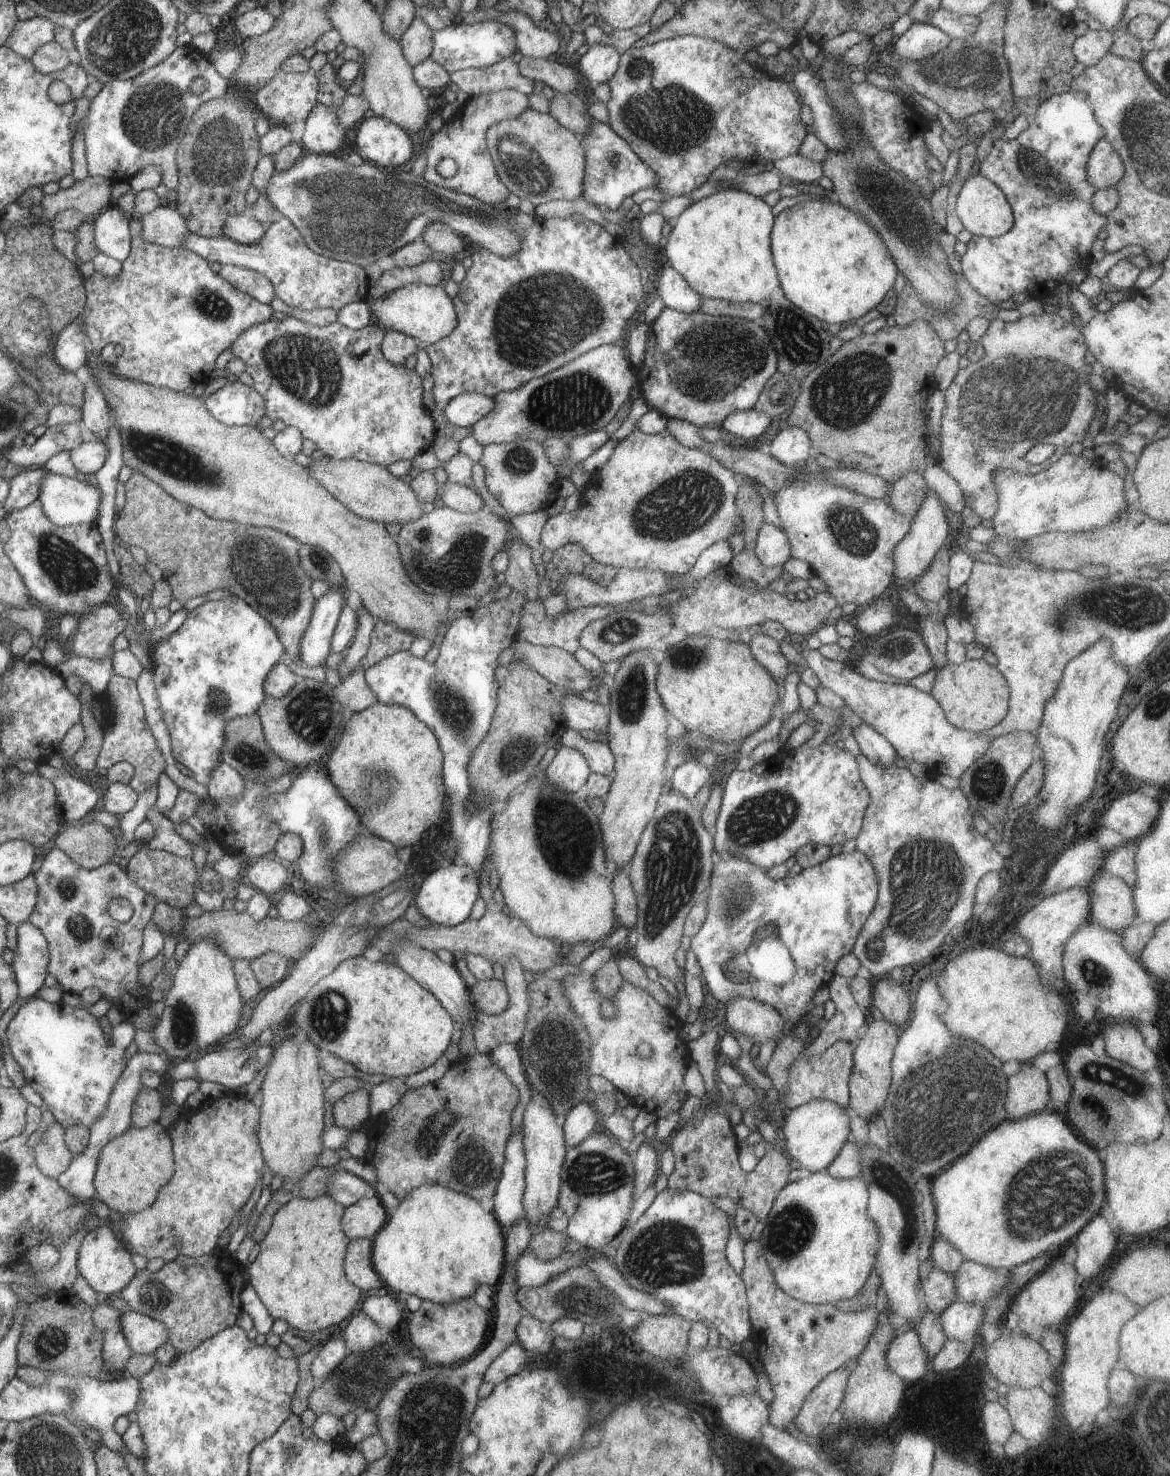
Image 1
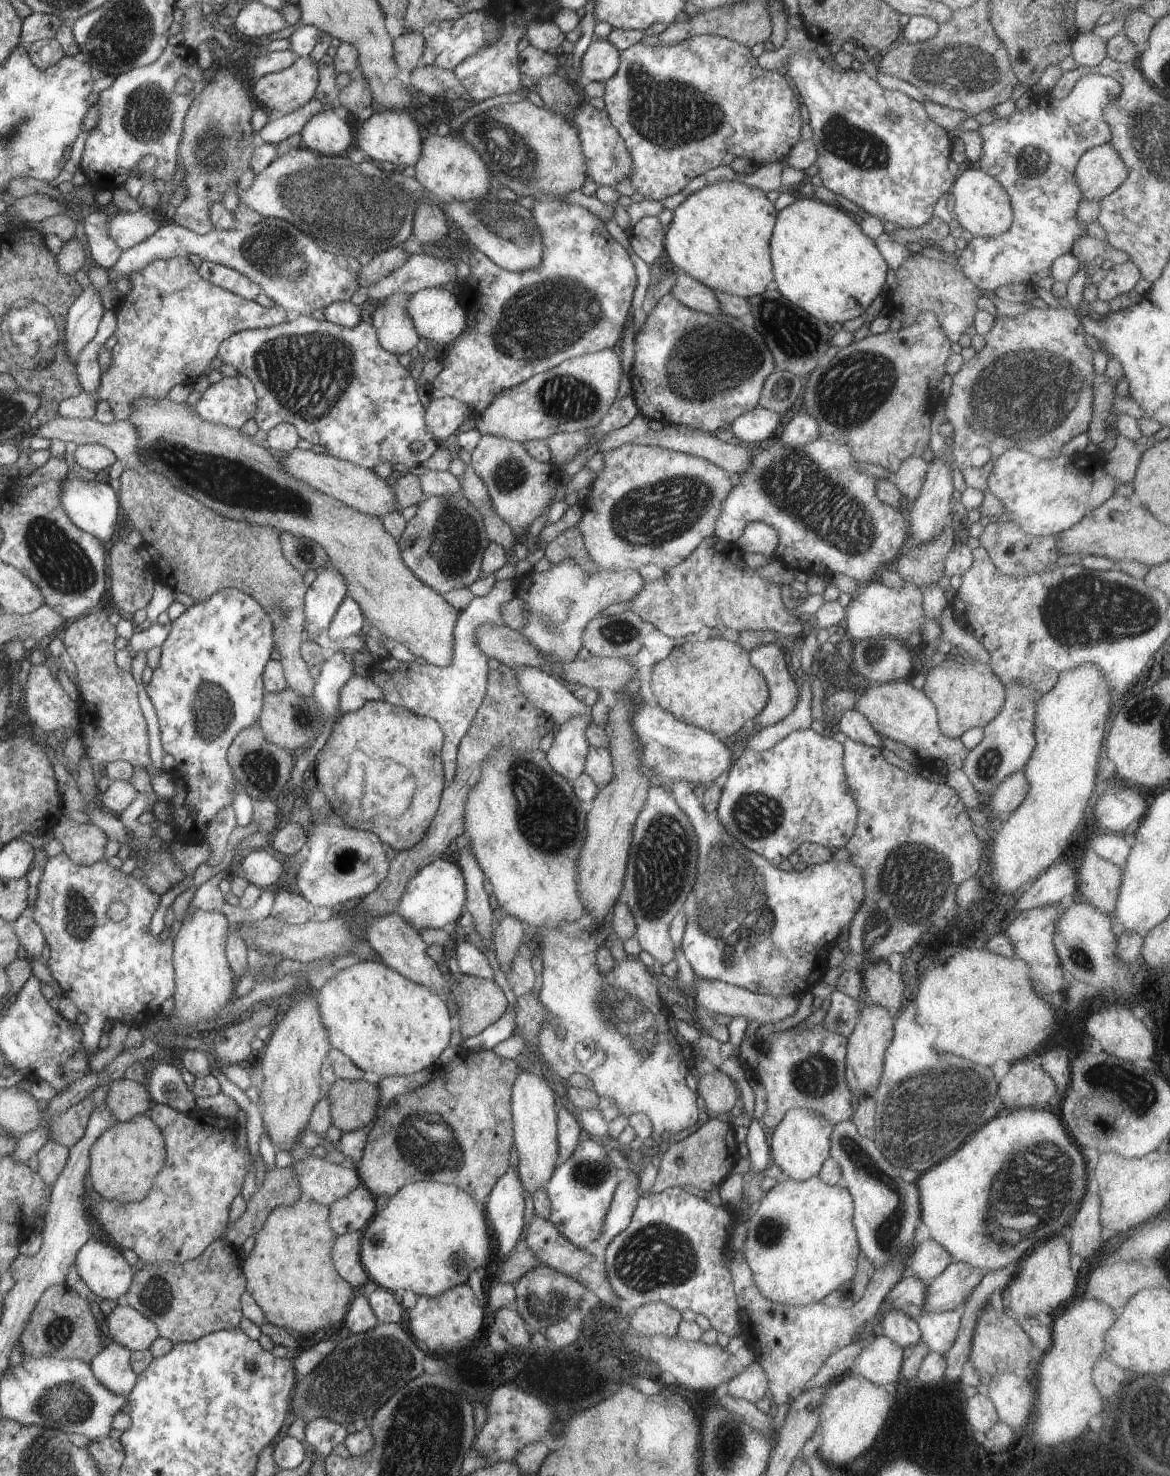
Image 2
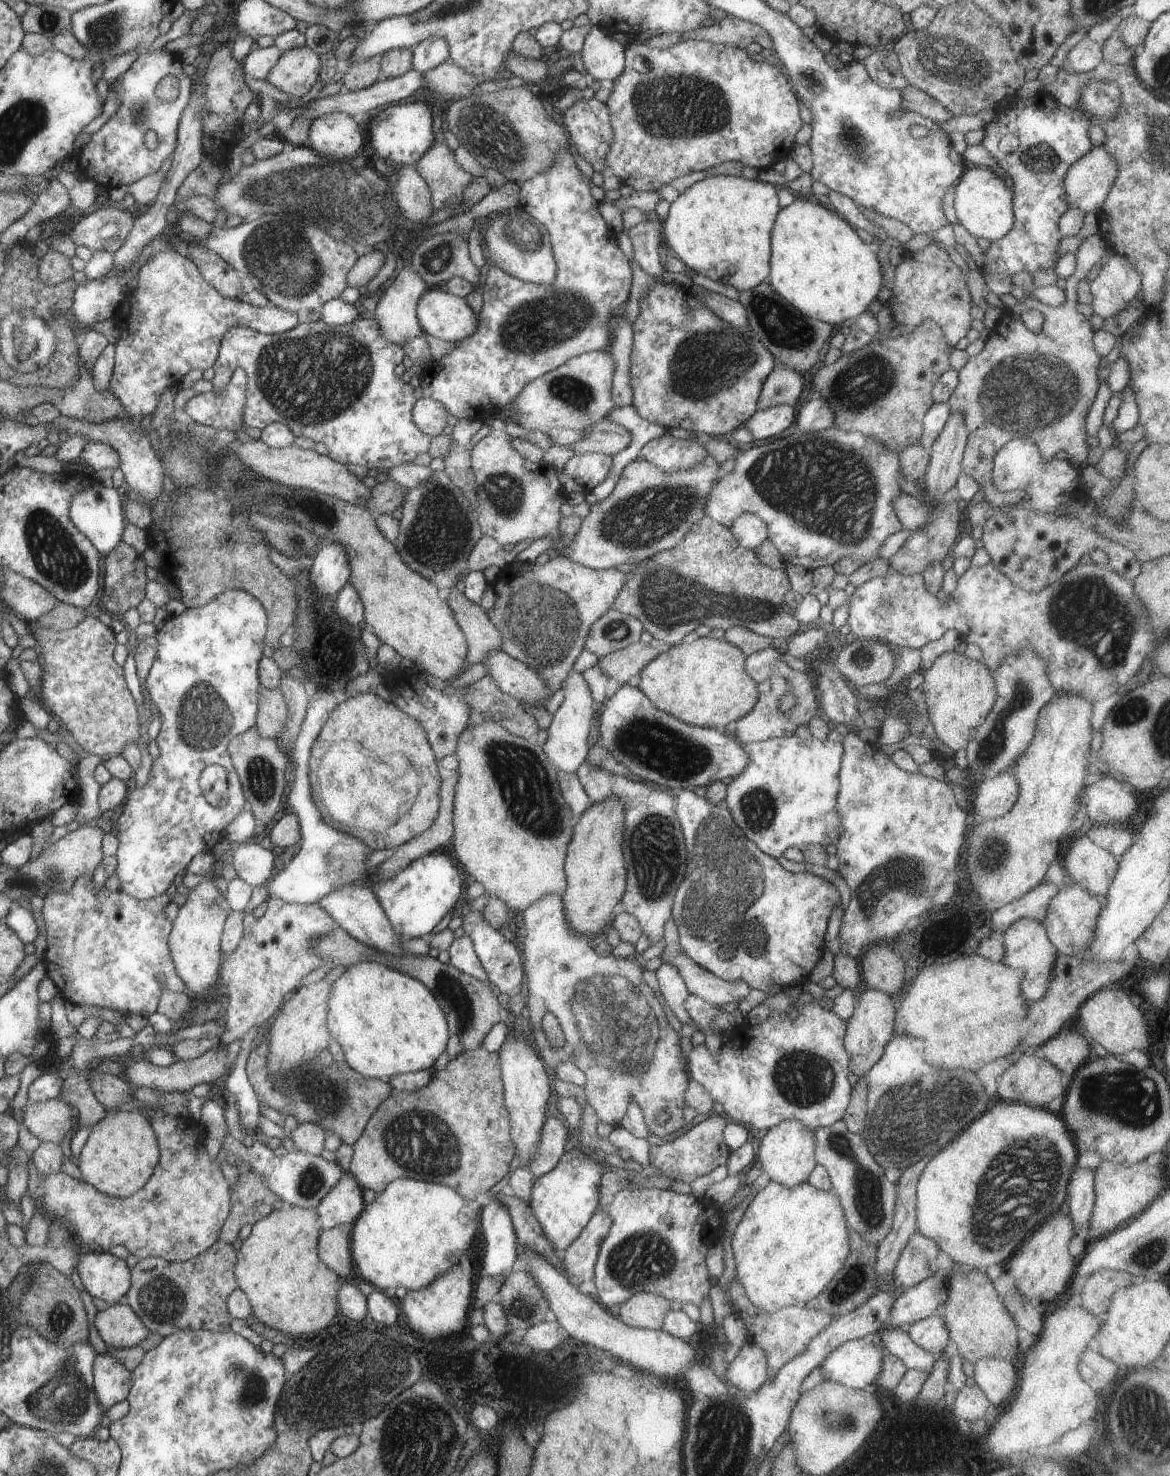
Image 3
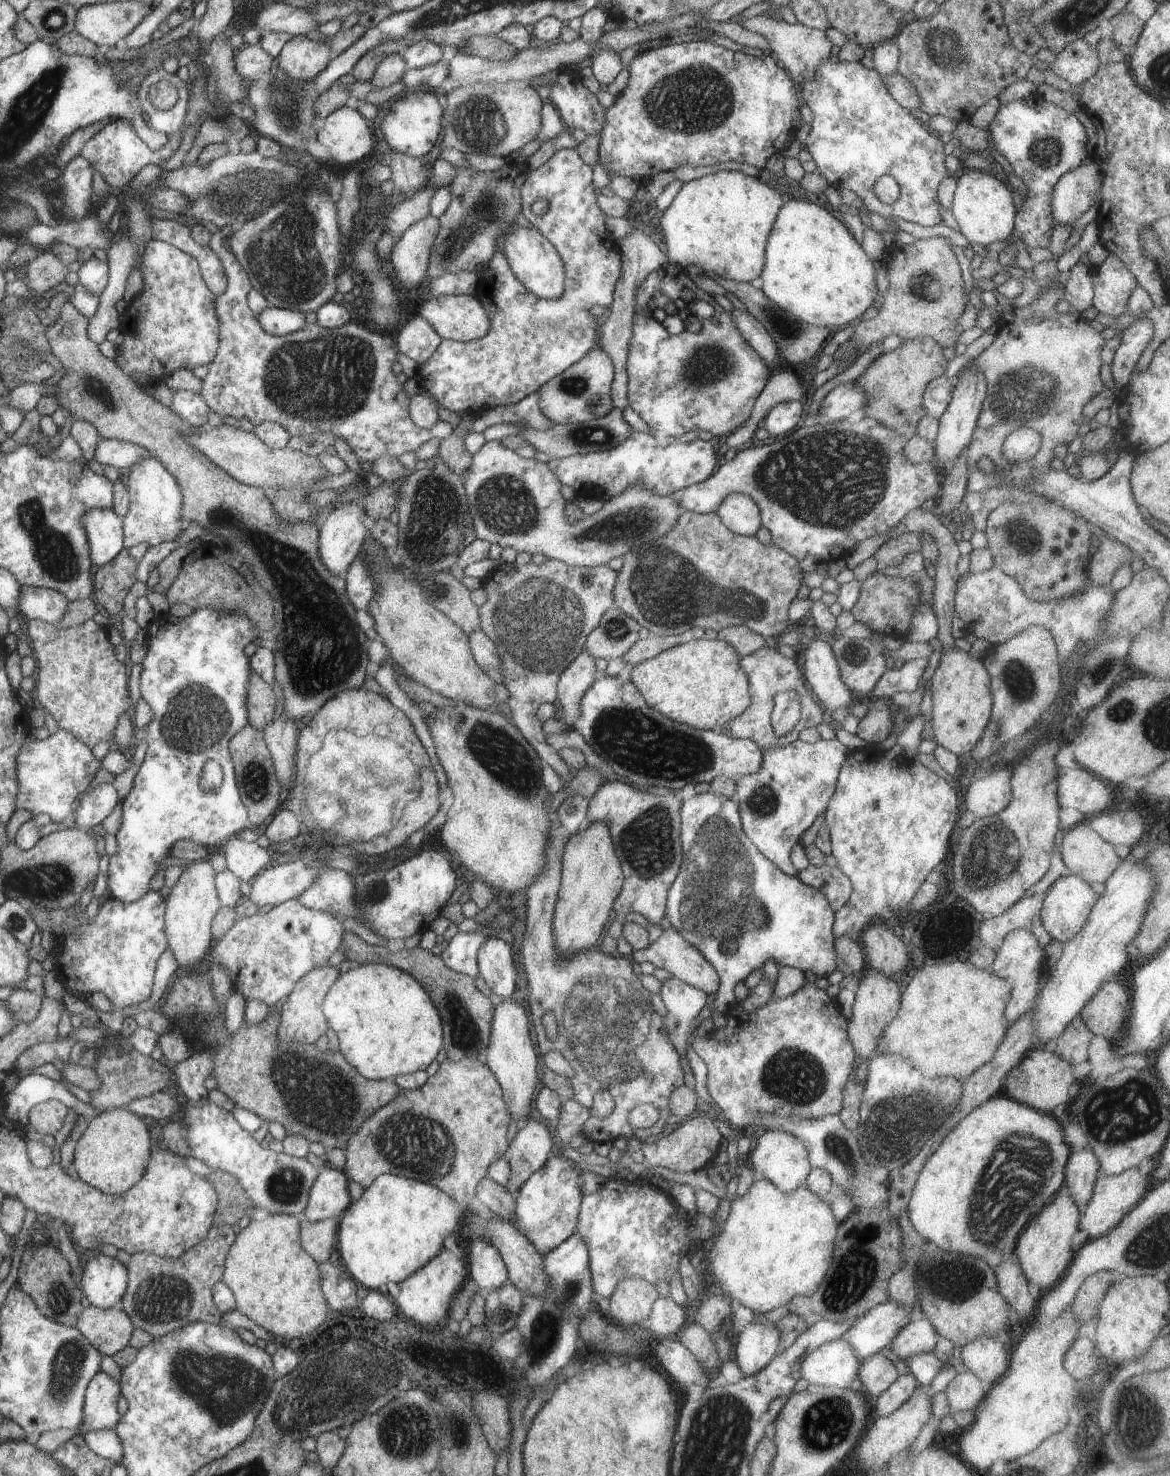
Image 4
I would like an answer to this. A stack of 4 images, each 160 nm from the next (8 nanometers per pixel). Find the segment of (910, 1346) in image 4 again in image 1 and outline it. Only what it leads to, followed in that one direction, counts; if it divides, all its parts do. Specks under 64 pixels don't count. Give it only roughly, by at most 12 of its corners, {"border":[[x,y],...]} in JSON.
{"border":[[957,1302],[938,1318],[948,1340],[974,1345],[984,1305]]}

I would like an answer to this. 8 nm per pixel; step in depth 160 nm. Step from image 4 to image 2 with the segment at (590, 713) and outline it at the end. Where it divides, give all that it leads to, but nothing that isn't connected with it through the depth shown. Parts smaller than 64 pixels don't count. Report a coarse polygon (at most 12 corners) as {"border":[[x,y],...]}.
{"border":[[643,702],[631,725],[642,764],[708,787],[733,748]]}

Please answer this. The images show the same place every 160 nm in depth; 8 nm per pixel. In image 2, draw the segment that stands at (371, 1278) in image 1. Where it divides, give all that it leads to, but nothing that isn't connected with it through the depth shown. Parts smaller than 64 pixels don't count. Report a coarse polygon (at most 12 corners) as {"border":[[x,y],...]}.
{"border":[[363,1231],[339,1235],[333,1249],[336,1270],[361,1291],[368,1282],[361,1261]]}

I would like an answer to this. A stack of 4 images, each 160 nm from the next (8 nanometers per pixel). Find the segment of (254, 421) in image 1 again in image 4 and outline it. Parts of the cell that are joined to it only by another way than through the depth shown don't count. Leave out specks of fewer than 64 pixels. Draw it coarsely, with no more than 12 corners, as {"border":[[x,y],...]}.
{"border":[[176,391],[170,408],[192,427],[207,426],[210,404]]}

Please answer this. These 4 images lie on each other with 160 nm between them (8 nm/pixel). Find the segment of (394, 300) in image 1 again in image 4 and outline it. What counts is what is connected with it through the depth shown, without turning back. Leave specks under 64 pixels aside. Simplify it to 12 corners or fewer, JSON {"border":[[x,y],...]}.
{"border":[[476,296],[424,301],[418,317],[443,338],[483,337],[491,319]]}

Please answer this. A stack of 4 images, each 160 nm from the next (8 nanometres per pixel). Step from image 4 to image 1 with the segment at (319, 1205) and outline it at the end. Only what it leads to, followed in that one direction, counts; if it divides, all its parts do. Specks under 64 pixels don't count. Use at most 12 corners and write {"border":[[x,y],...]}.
{"border":[[376,1196],[346,1206],[347,1238],[374,1239],[386,1224]]}

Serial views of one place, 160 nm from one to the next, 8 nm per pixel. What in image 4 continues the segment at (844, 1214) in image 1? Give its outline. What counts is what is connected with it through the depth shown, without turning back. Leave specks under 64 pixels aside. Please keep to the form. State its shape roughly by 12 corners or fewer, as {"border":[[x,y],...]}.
{"border":[[758,1179],[703,1275],[766,1314],[818,1290],[830,1198]]}

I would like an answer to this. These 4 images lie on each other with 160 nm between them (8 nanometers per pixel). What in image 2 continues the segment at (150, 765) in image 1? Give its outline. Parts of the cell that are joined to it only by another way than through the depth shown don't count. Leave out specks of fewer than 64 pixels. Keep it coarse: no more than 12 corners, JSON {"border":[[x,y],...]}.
{"border":[[100,610],[57,634],[87,707],[86,755],[149,770],[138,684]]}

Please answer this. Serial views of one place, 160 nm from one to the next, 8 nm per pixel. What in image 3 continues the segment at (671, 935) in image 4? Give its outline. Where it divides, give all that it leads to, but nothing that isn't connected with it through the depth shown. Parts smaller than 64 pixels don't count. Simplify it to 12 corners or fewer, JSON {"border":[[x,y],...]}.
{"border":[[684,952],[671,963],[690,995],[721,1009],[753,990],[744,980],[725,981]]}

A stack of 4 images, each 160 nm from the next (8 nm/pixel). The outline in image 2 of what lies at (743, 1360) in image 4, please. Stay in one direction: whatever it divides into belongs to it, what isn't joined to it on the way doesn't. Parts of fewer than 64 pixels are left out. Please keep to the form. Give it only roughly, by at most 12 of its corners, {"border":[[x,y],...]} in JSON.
{"border":[[758,1361],[723,1388],[730,1396],[756,1403],[769,1390]]}

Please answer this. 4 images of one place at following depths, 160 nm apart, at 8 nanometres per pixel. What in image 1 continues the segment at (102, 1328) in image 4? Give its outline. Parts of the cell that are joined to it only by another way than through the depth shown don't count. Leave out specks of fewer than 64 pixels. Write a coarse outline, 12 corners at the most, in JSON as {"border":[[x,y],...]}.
{"border":[[128,1310],[120,1328],[133,1353],[154,1354],[170,1341],[167,1327]]}

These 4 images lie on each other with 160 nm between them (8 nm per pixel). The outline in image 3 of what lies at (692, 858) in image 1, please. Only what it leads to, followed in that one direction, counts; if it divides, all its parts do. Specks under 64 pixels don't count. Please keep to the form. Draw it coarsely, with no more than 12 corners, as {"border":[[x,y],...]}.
{"border":[[586,761],[593,804],[625,802],[621,898],[664,938],[689,856],[675,797]]}

